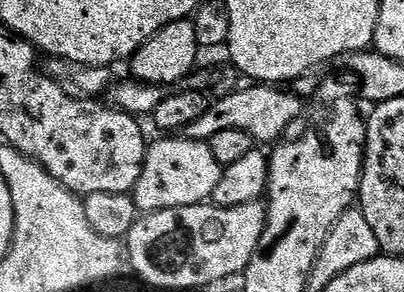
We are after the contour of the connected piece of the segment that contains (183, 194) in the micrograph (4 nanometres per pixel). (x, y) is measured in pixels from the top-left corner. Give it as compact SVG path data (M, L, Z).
M168 135L160 140L164 141L156 141L153 145L151 142L147 146L142 175L134 190L136 206L141 214L205 204L214 187L218 187L222 172L218 159L214 159L214 151L210 151L203 141L190 141L180 135Z

